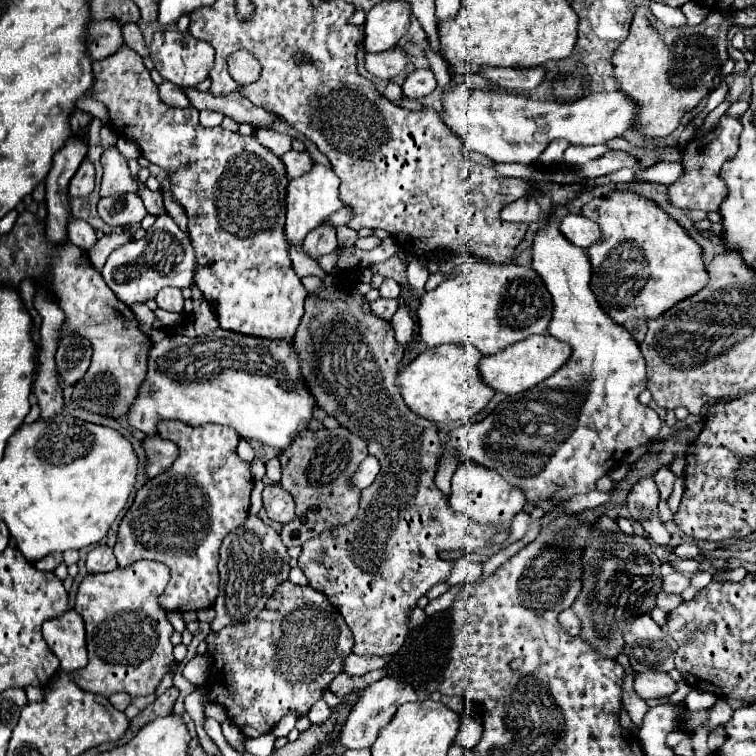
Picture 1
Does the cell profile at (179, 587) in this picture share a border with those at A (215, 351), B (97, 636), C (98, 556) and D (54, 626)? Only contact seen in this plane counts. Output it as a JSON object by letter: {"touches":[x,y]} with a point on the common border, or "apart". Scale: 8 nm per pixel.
{"A":{"touches":[199,426]},"B":{"touches":[161,563]},"C":{"touches":[115,556]},"D":"apart"}

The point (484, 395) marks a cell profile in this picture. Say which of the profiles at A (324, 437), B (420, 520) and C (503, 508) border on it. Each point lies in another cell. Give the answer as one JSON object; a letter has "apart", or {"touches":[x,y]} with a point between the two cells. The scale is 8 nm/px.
{"A":"apart","B":{"touches":[409,406]},"C":"apart"}

